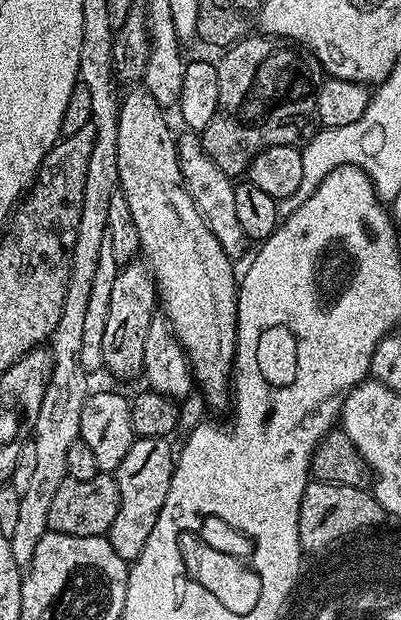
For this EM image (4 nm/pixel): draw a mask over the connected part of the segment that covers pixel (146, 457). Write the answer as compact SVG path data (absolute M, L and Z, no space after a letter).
M137 437L131 451L123 455L123 463L119 463L115 474L119 487L119 511L107 536L111 547L119 551L124 561L132 563L143 551L151 531L155 531L155 519L159 519L163 499L167 499L167 491L171 487L171 475L175 464L173 443L167 437Z

